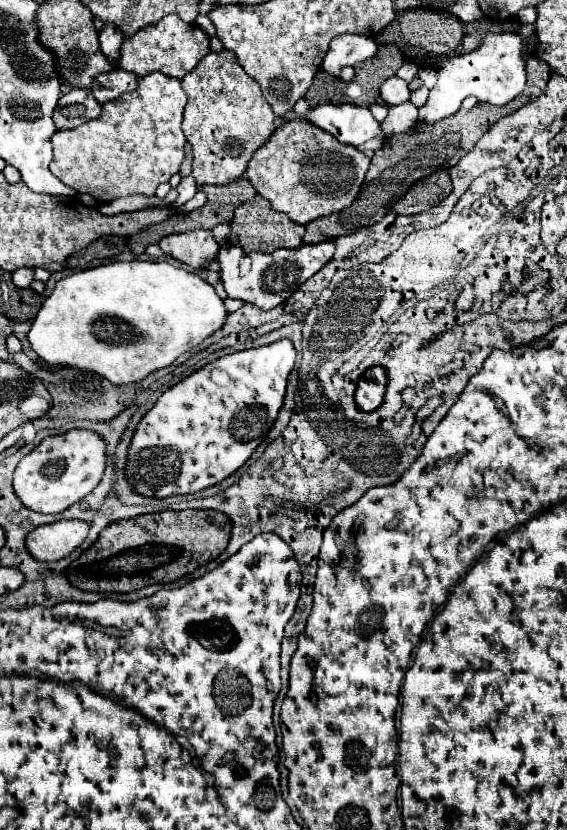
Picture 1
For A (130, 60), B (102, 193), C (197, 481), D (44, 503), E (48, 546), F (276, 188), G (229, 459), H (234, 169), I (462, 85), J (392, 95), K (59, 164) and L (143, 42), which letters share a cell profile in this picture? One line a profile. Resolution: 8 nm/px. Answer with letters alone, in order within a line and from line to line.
A L
B K
C G
D
E
F
H
I
J

